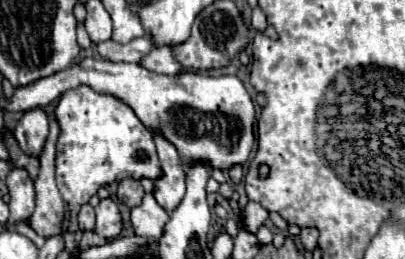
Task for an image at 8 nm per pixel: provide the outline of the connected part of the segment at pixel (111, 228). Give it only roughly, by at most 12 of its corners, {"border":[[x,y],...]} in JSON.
{"border":[[112,199],[96,207],[96,233],[116,239],[122,215]]}

